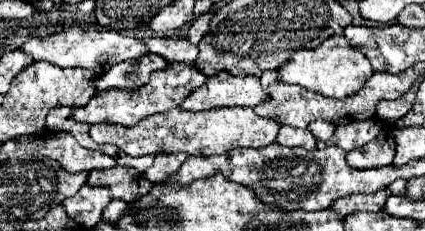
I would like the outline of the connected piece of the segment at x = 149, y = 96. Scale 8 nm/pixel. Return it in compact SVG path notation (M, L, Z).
M174 64L168 66L166 70L154 72L150 82L134 92L126 92L126 90L108 90L106 94L98 94L92 96L92 100L82 106L82 108L72 108L72 116L78 122L88 122L88 124L120 124L120 126L134 126L138 124L142 118L148 118L152 114L160 114L160 112L168 112L176 106L180 106L194 90L198 90L202 84L206 82L206 76L202 72L198 72L192 64Z

